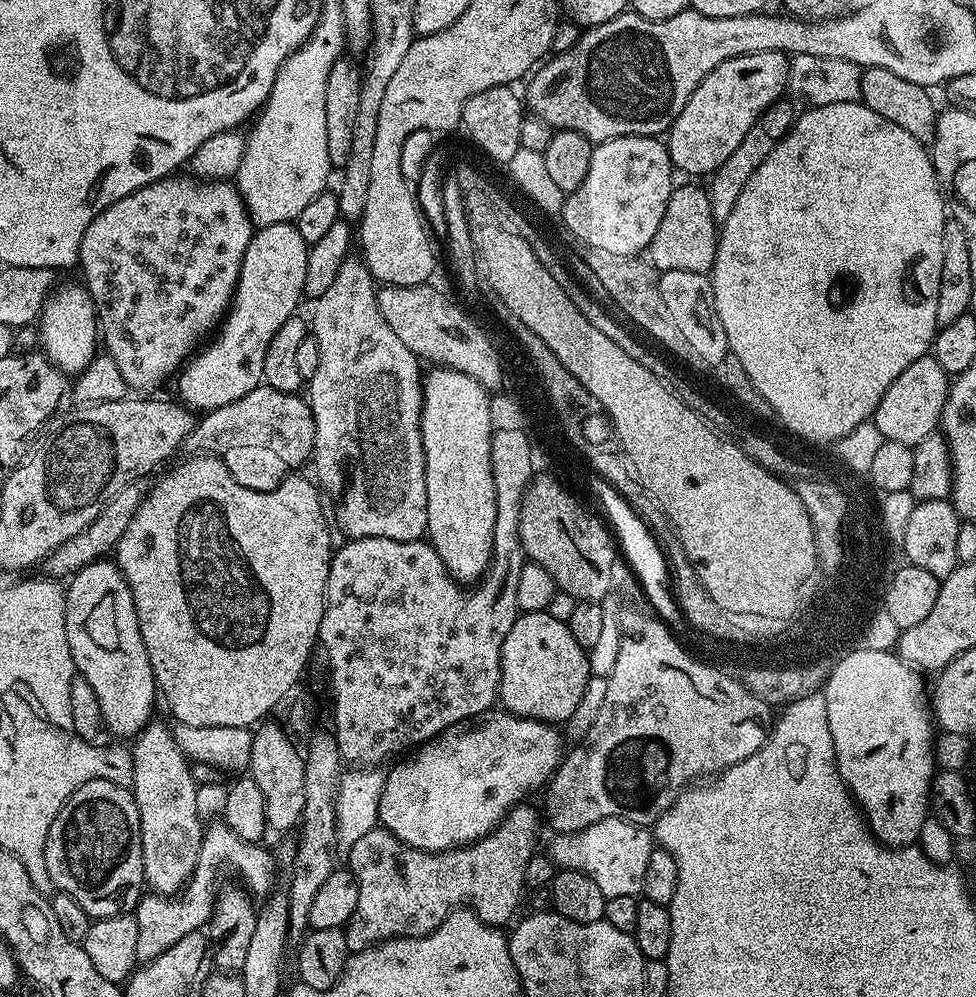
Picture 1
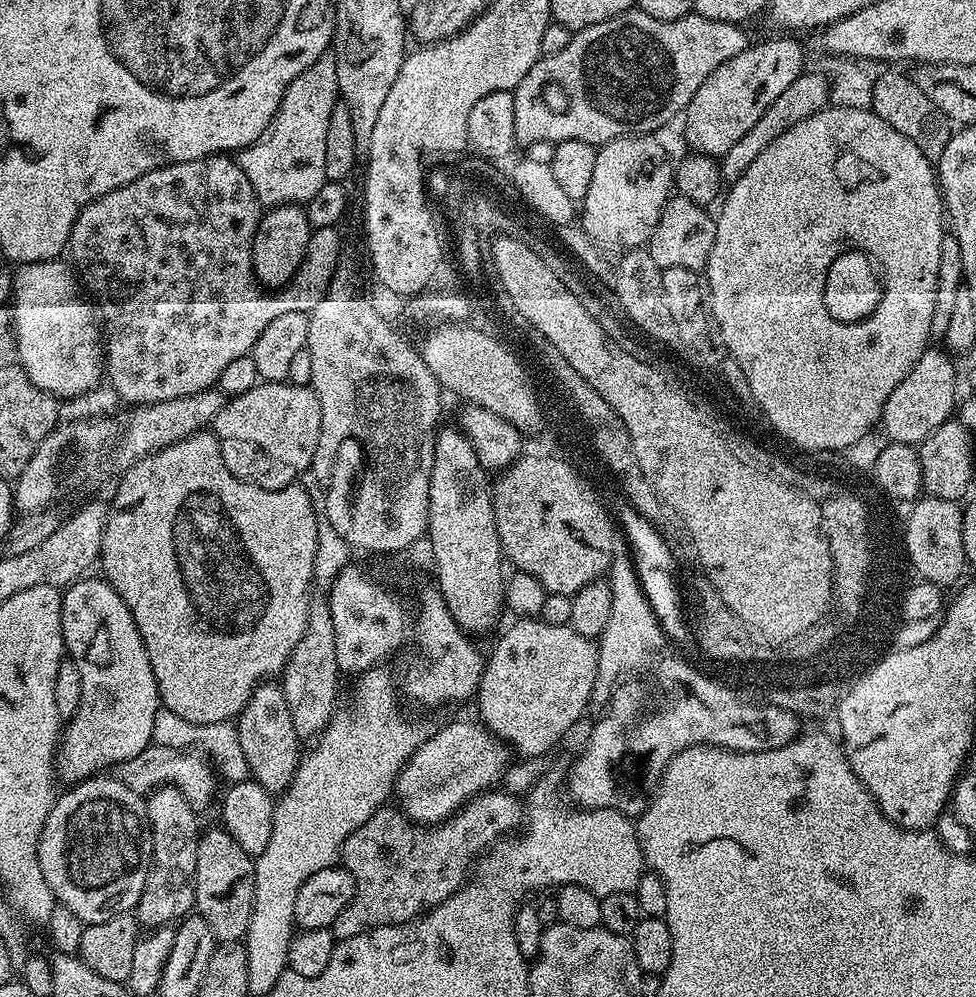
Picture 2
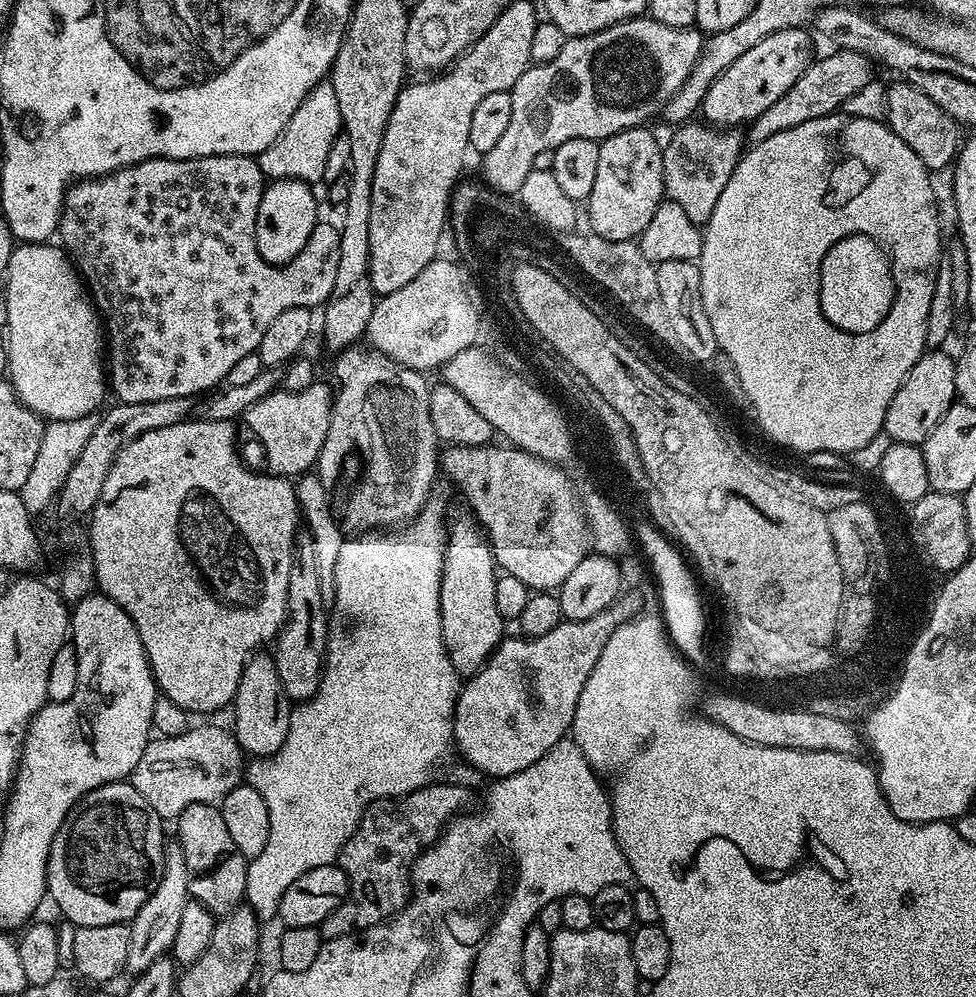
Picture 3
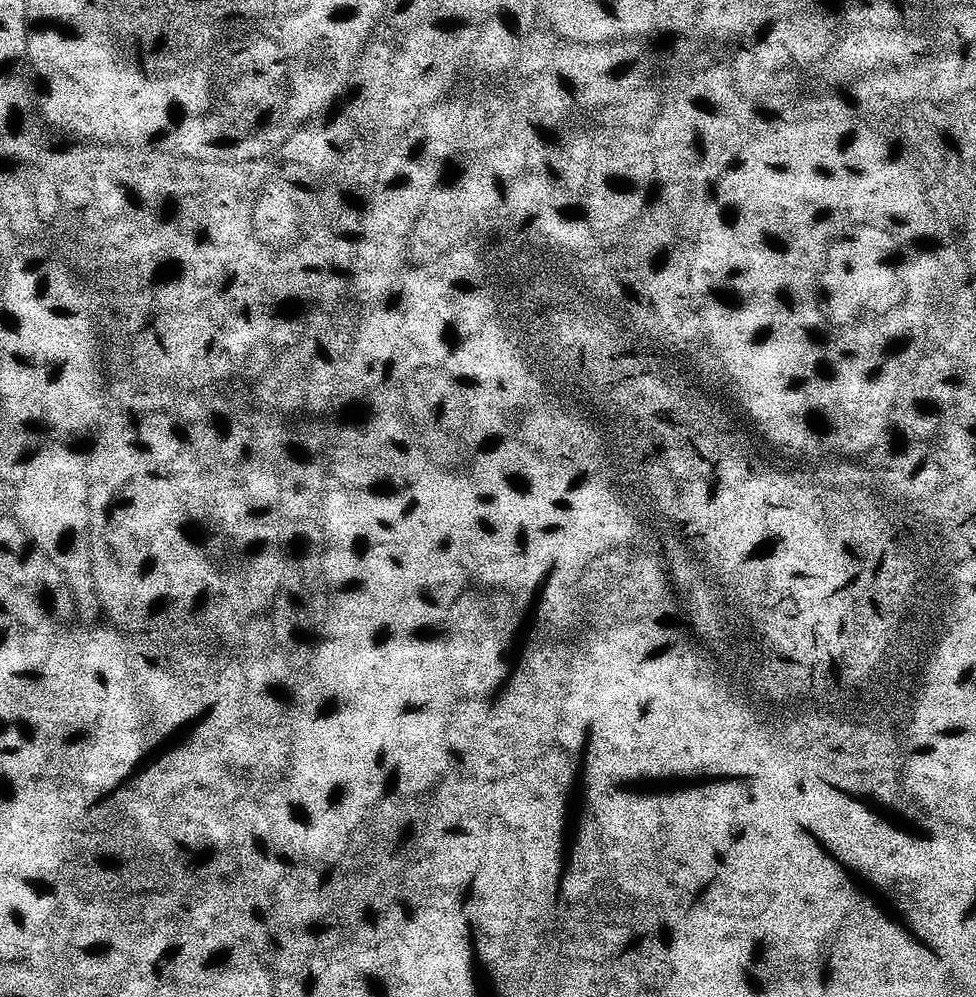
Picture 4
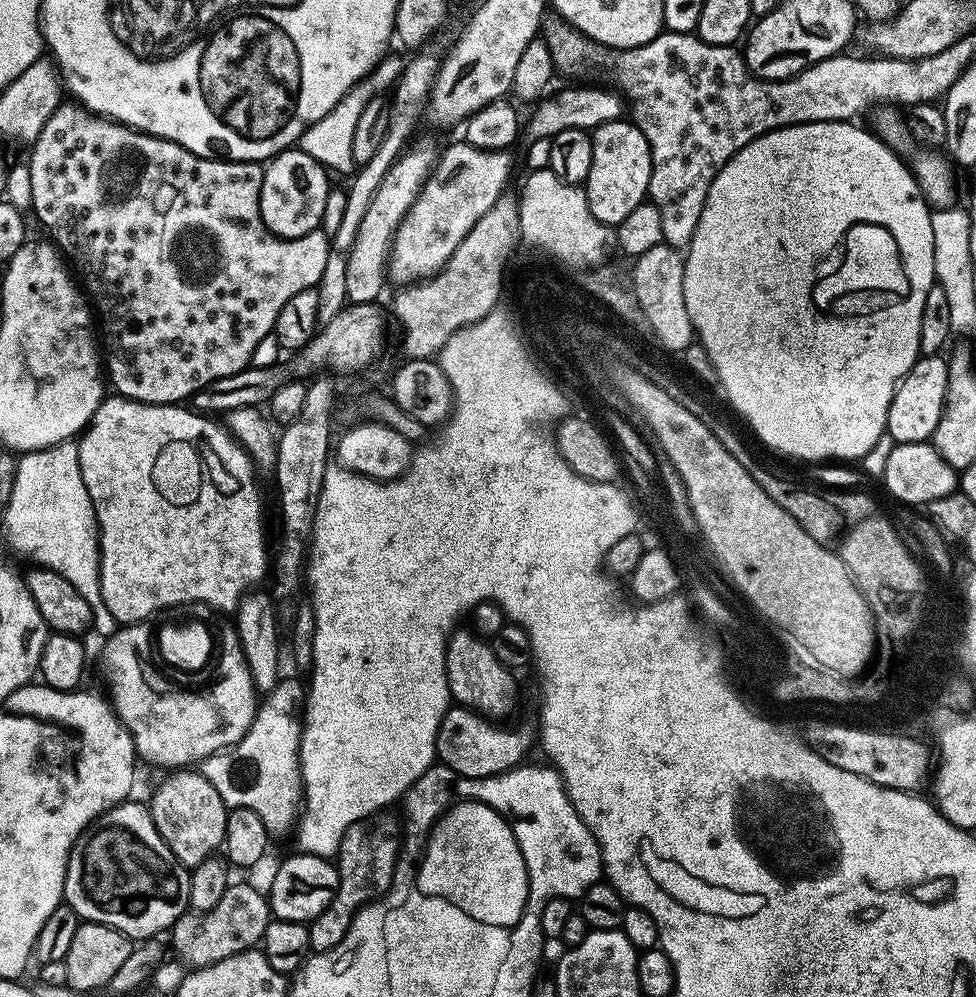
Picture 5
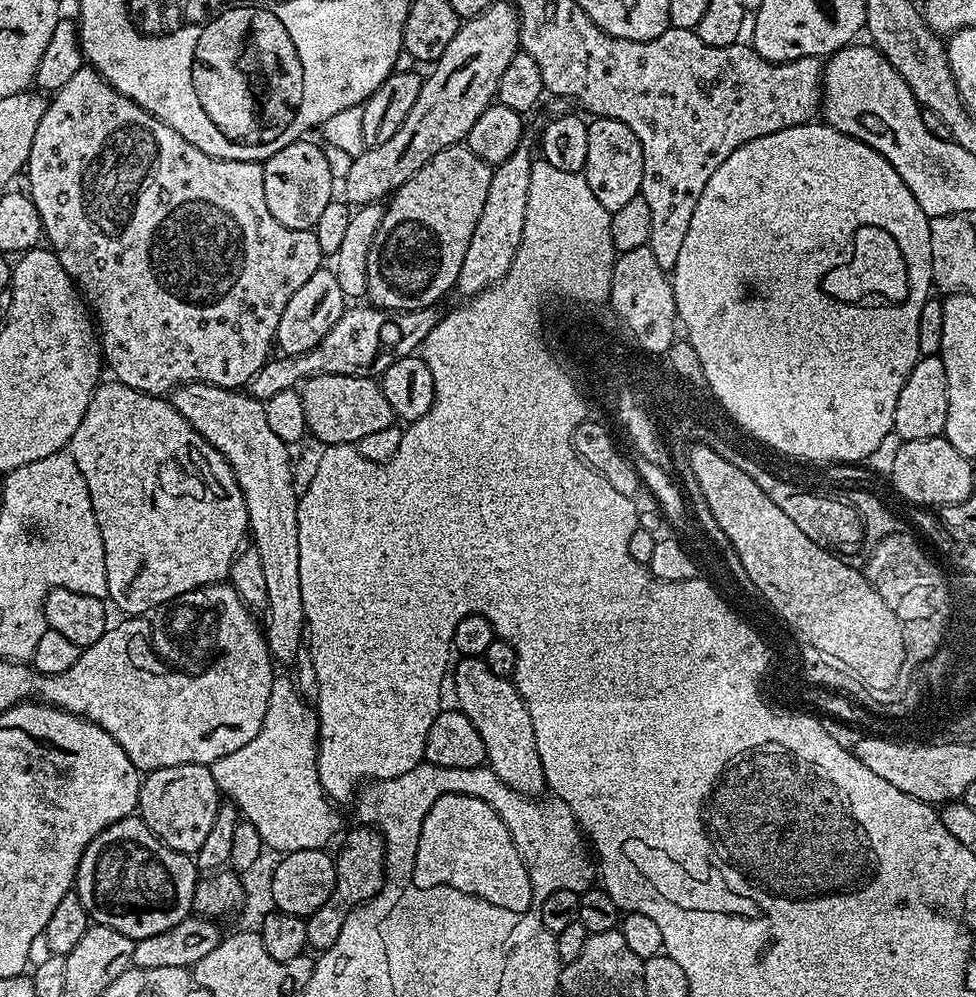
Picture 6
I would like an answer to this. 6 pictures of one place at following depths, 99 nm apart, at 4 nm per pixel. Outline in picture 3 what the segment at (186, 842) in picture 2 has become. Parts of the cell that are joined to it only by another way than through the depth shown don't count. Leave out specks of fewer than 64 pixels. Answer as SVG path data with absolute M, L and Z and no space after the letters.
M178 842L169 843L164 851L163 876L158 886L148 896L141 910L129 923L131 930L129 953L125 971L137 976L145 972L151 963L158 958L167 955L173 946L174 938L177 937L178 928L182 922L183 911L188 905L192 887L189 882L189 874L186 870L185 855Z

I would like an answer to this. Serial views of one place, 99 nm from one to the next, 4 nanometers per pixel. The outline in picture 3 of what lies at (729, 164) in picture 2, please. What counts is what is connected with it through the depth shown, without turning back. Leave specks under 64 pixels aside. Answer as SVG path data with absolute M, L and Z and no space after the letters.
M832 50L829 56L813 59L808 69L774 102L767 110L762 110L758 118L746 128L746 140L749 145L766 142L770 134L778 134L782 130L790 130L790 126L798 126L802 122L810 122L814 118L833 115L852 94L858 93L862 87L874 80L874 64L861 52Z

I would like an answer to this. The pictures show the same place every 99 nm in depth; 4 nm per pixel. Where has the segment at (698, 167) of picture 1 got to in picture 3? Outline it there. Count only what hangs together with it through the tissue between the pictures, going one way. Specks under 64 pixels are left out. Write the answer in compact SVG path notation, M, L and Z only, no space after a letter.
M804 28L778 30L778 34L770 34L770 38L762 38L758 46L746 50L738 62L732 63L706 90L702 116L705 121L726 126L747 126L767 110L802 74L814 59L812 40Z

